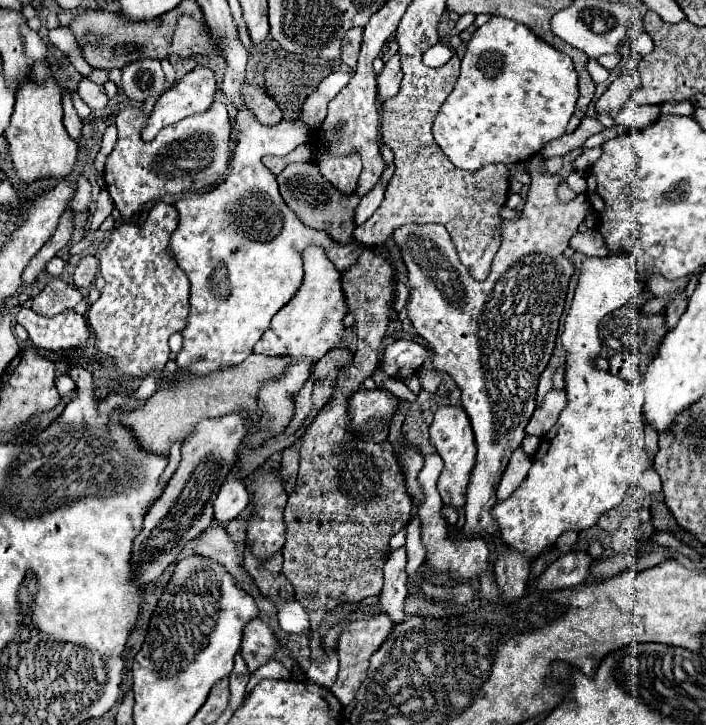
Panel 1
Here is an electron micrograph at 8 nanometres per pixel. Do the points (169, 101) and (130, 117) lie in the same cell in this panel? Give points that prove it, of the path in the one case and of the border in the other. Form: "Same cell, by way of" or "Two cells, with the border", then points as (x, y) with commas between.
Two cells, with the border (148, 115), (146, 127), (144, 127), (141, 134), (141, 138), (144, 141), (154, 140), (163, 128), (183, 121), (189, 116), (203, 114), (208, 109)

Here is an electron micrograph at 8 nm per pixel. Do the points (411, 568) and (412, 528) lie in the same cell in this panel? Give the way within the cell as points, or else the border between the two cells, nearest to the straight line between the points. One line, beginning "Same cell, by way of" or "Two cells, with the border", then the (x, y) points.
Same cell, by way of (413, 548)

